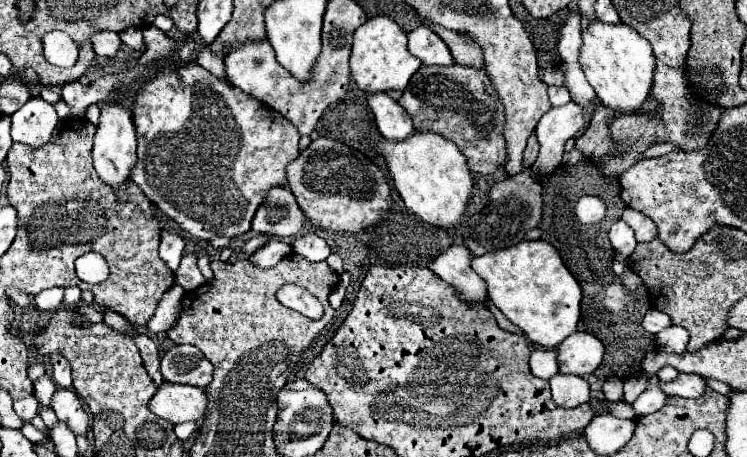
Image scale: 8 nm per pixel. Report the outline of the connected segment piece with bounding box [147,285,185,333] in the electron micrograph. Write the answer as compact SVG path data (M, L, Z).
M175 285L175 287L171 287L167 291L167 295L163 295L155 315L147 323L149 333L165 333L165 331L169 331L177 323L179 311L181 311L183 293L185 293L185 289L181 285Z

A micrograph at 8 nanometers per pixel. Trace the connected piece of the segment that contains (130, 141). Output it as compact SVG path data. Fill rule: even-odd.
M115 103L105 105L101 109L101 119L93 143L93 165L97 175L103 179L103 183L111 187L121 187L123 183L129 181L135 163L137 163L137 139L135 139L135 125L131 121L131 113Z

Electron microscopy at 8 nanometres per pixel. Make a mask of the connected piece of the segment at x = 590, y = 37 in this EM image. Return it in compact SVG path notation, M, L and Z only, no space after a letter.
M595 23L583 31L583 47L579 63L587 75L587 81L595 89L601 103L623 115L639 113L653 89L655 55L647 39L635 33L625 23L605 25Z

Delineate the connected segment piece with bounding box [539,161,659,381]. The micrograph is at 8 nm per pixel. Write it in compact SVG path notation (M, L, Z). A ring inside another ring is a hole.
M579 161L577 165L559 165L557 169L561 171L553 171L549 175L539 177L543 185L543 217L539 223L539 229L543 231L541 239L551 243L559 251L567 269L573 273L573 277L579 281L583 289L579 329L593 333L607 347L607 355L599 371L595 371L597 377L605 379L609 375L615 375L625 381L629 377L643 373L641 361L647 357L647 353L659 351L655 345L655 337L647 335L647 331L641 329L641 319L651 309L649 297L643 295L639 299L637 295L627 291L627 287L623 287L623 281L611 269L615 251L607 239L607 233L611 223L615 223L621 217L627 205L619 197L621 193L619 187L605 181L605 177L599 175L593 163ZM571 193L597 193L601 199L605 199L609 205L609 213L605 221L597 225L579 225L575 217L575 203L579 195L571 195Z

